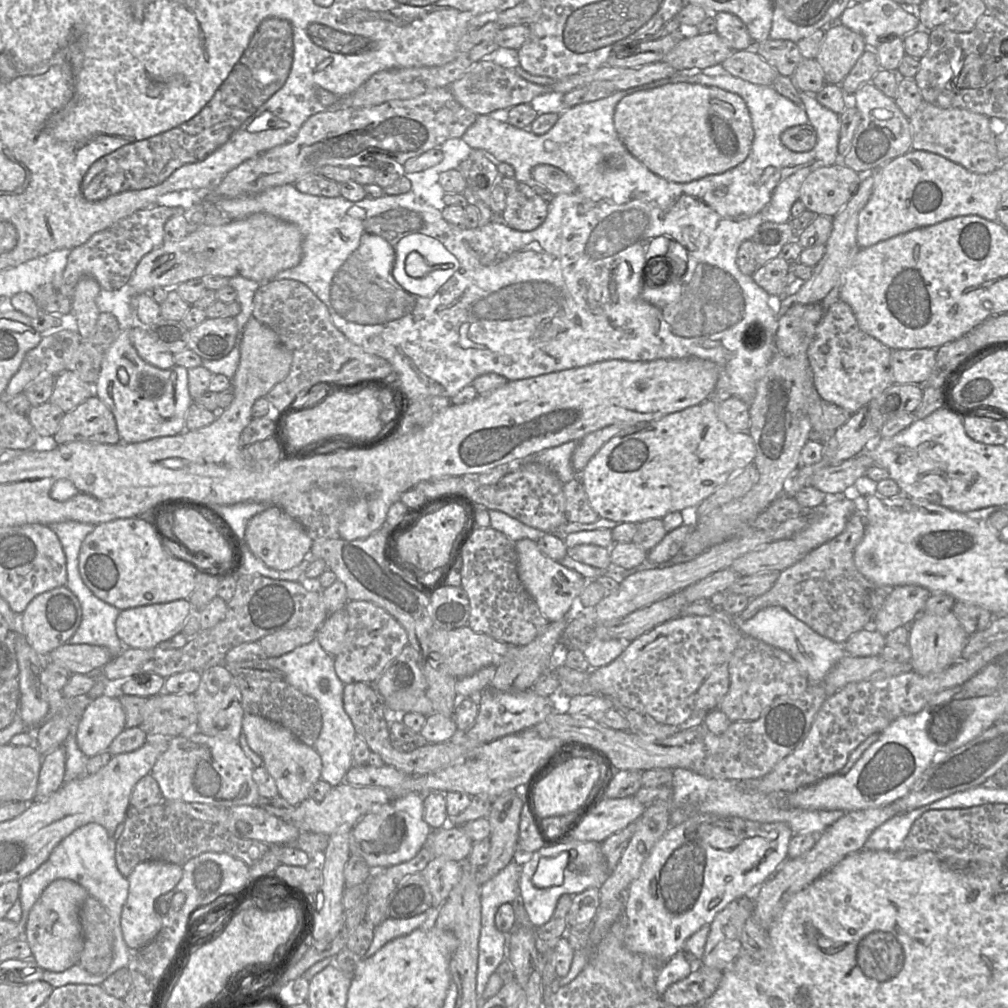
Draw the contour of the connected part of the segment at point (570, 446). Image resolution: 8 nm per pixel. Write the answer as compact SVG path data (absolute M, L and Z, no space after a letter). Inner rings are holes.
M569 441L531 455L523 459L523 461L536 462L547 466L558 476L560 481L565 484L579 477L579 473L572 467L572 456L577 445L578 441Z

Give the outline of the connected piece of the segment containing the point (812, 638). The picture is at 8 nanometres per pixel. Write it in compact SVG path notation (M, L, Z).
M781 606L764 608L752 618L737 623L737 627L743 635L751 636L787 652L805 672L809 685L821 682L827 673L846 655L843 644L818 634Z

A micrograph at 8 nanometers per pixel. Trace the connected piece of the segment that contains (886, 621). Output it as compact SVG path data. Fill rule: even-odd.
M917 585L889 589L881 608L875 613L871 627L886 636L900 626L909 625L922 613L931 592Z

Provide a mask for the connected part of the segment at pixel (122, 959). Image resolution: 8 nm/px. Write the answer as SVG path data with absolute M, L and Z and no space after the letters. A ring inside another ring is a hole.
M124 822L117 826L113 836L110 836L108 831L97 823L88 823L81 826L63 839L37 870L20 881L19 901L22 907L22 916L18 925L20 926L21 937L25 932L30 910L48 885L57 879L69 879L83 886L90 896L97 898L104 905L111 919L114 934L114 958L109 968L98 975L90 974L79 964L63 972L43 971L42 980L48 982L53 988L68 984L101 985L114 972L127 967L133 956L134 951L125 943L121 929L121 914L128 898L129 881L118 870L115 858L116 842L123 830Z

